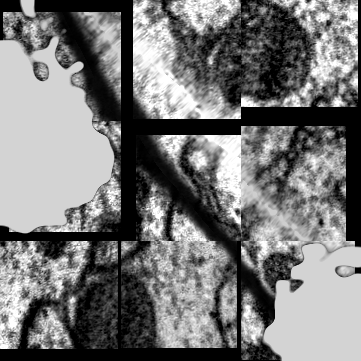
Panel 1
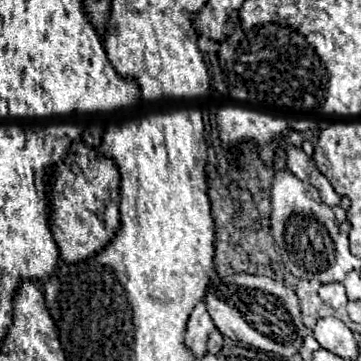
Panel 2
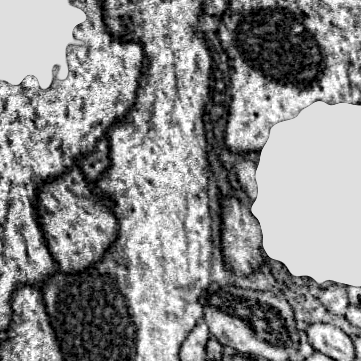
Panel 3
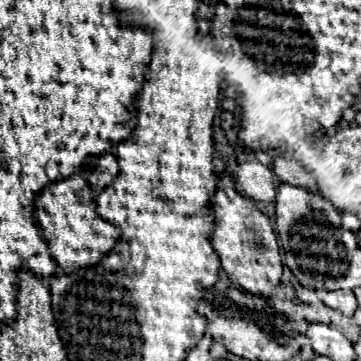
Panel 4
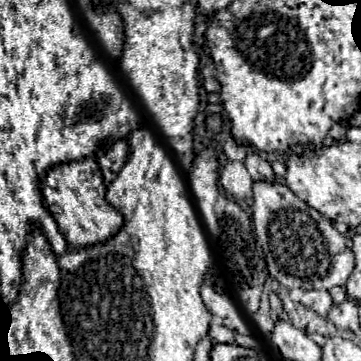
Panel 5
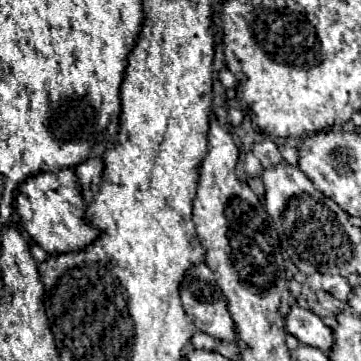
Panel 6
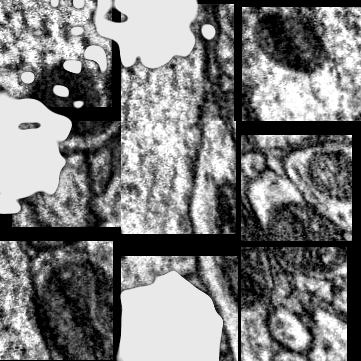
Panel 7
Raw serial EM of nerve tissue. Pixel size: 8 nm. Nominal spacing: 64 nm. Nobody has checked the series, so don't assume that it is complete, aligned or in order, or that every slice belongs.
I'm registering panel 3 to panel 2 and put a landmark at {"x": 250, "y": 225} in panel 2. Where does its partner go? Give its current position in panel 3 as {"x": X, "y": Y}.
{"x": 251, "y": 236}

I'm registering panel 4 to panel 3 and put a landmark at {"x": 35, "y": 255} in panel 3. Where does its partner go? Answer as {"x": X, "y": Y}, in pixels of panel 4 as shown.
{"x": 42, "y": 261}

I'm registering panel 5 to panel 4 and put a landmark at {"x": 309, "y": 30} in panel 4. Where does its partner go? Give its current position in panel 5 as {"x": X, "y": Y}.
{"x": 308, "y": 41}

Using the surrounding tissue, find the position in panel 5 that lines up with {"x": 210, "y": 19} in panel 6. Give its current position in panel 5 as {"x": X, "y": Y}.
{"x": 195, "y": 28}

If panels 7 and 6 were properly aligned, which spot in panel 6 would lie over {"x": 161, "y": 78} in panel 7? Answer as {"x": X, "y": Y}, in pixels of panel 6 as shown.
{"x": 168, "y": 75}

